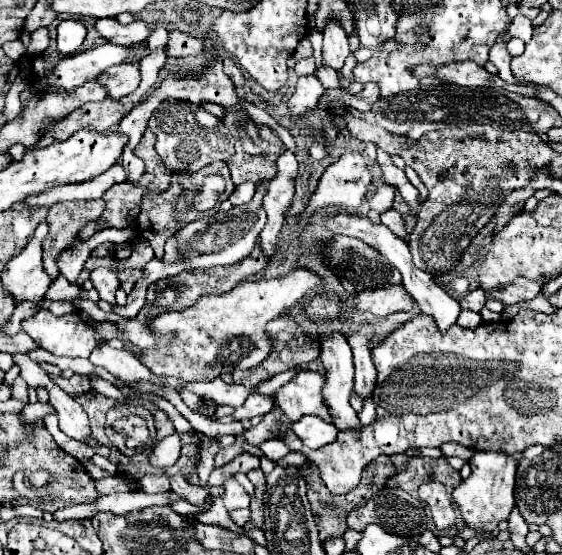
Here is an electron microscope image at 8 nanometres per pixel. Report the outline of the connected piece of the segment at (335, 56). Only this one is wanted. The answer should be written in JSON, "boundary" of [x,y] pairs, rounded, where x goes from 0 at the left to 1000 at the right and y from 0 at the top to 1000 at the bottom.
{"boundary":[[[593,29],[582,32],[575,47],[575,112],[603,130],[621,97],[625,90],[621,90],[617,61],[607,47],[607,36]]]}

